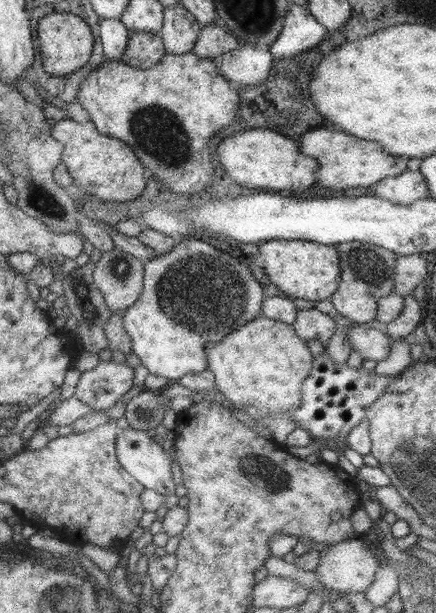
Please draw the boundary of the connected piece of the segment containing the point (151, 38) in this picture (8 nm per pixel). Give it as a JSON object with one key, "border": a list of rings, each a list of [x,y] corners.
{"border":[[[135,32],[131,34],[121,61],[137,69],[151,69],[165,56],[163,38],[159,33]]]}

